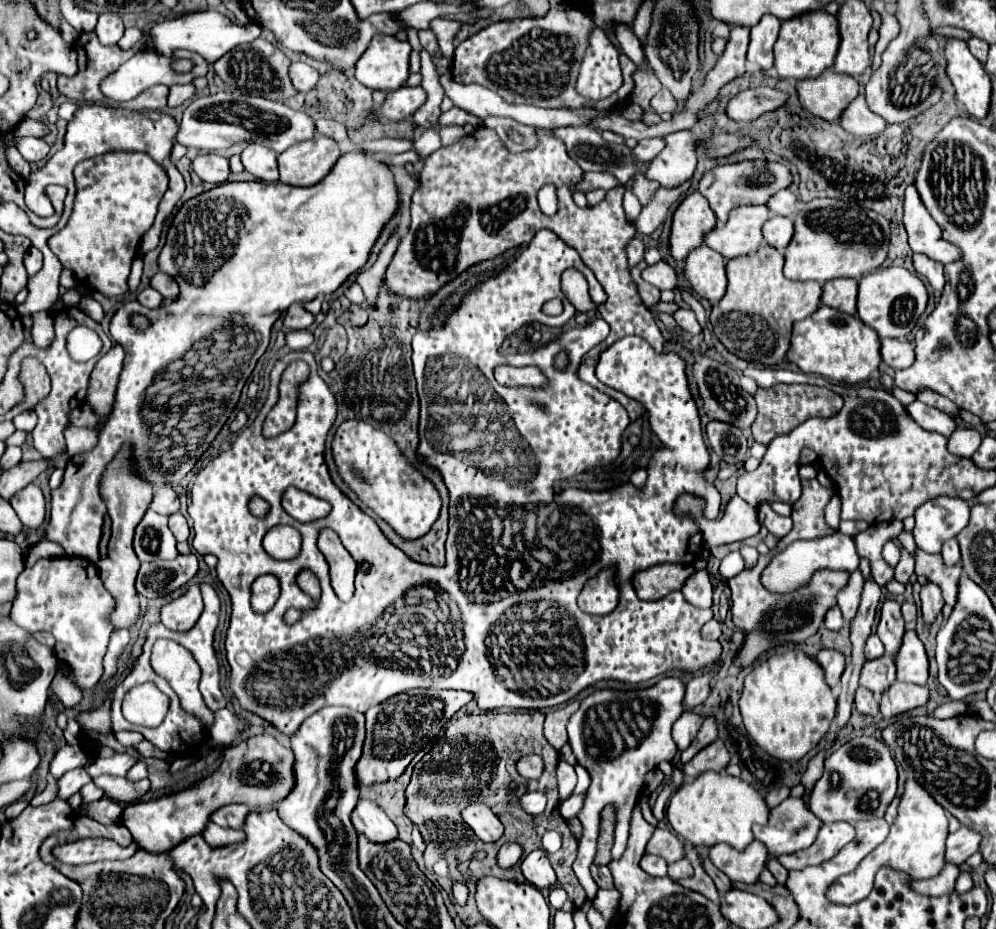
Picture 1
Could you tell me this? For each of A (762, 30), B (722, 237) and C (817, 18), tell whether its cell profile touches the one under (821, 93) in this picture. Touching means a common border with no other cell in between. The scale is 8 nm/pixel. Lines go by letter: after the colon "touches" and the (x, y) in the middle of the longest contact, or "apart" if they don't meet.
A: apart
B: apart
C: touches (814, 77)

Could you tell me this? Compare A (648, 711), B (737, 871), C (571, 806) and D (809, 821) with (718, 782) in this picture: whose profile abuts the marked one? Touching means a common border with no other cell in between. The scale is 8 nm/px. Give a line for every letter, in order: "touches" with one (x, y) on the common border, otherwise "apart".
A: apart
B: touches (731, 845)
C: apart
D: touches (760, 824)

